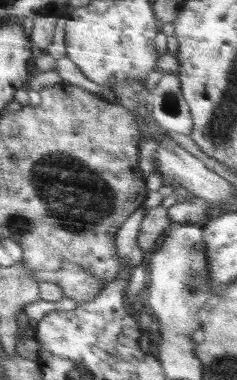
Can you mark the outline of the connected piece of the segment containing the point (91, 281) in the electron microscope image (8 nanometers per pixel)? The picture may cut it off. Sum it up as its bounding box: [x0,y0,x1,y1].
[33,262,101,306]

